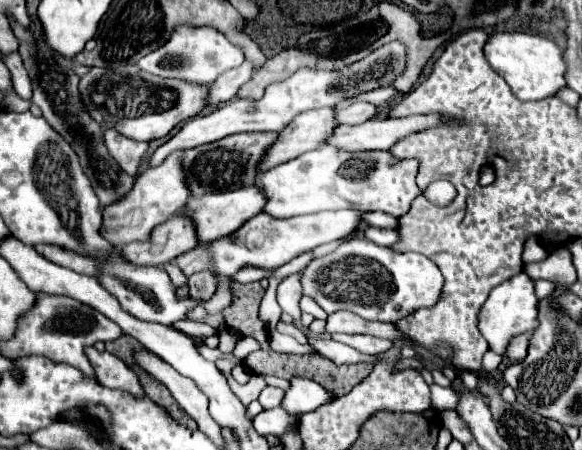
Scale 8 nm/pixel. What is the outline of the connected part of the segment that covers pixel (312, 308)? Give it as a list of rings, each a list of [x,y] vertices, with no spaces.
[[[303,296],[299,305],[302,312],[309,313],[314,318],[326,320],[328,317],[327,313],[308,296]]]

